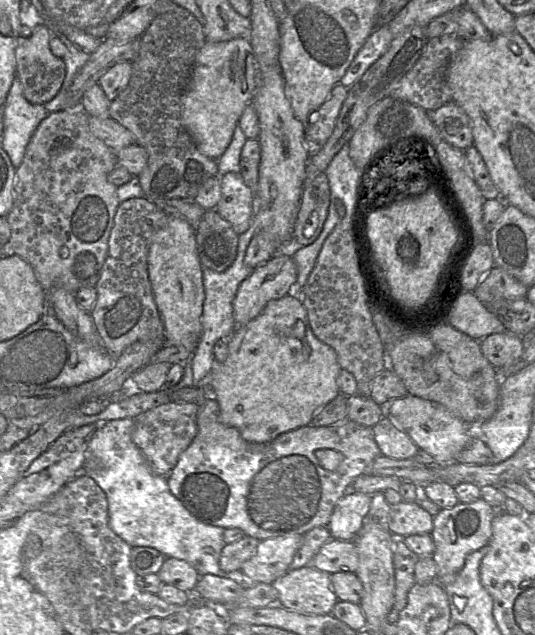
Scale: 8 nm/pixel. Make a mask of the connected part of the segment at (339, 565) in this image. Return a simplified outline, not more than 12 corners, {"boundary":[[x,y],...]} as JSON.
{"boundary":[[330,539],[310,565],[329,574],[355,573],[354,540]]}

